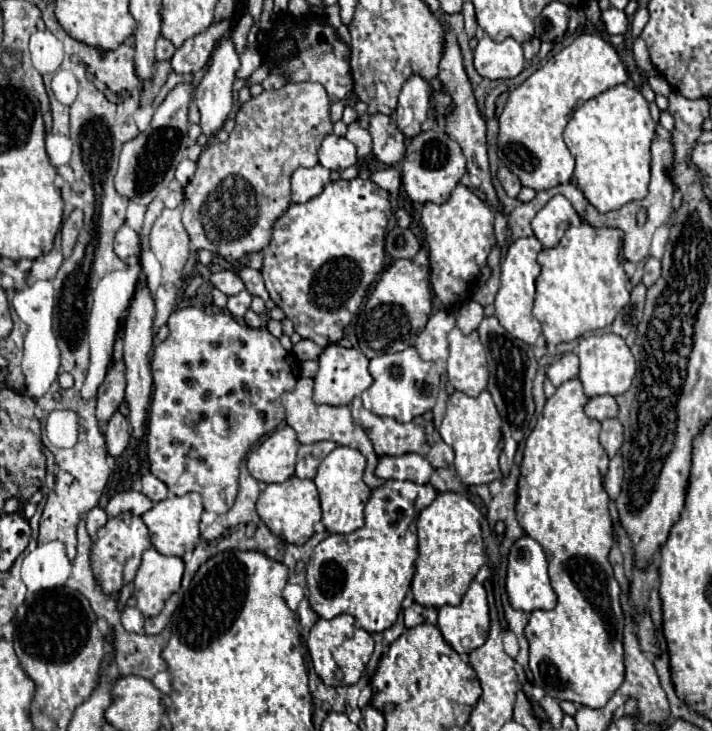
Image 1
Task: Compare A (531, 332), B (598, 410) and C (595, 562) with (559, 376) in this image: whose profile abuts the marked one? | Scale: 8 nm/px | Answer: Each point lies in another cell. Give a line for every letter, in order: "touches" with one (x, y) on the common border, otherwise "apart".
A: apart
B: apart
C: touches (566, 381)

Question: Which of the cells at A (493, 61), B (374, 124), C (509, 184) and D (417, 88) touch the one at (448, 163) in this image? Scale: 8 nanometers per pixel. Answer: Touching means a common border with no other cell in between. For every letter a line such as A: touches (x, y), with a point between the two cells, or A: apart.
A: apart
B: touches (404, 152)
C: apart
D: touches (415, 136)

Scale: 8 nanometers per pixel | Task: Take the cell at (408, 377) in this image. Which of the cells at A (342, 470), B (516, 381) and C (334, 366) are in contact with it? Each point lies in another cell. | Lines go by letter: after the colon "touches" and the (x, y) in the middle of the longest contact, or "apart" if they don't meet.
A: apart
B: apart
C: touches (371, 377)

